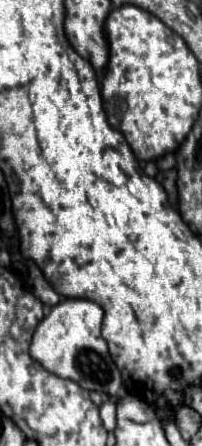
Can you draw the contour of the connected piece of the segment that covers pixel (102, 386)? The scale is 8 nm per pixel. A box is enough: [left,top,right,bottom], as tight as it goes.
[29,298,125,398]

